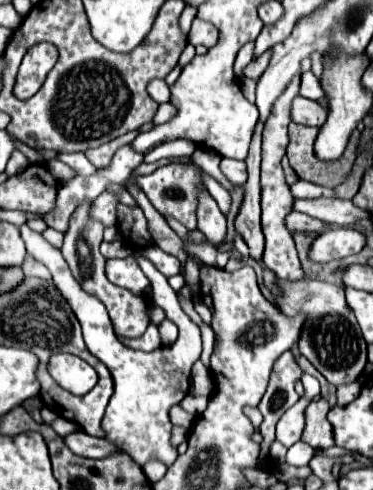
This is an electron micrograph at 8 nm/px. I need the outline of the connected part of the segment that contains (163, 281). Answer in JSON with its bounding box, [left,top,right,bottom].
[21,224,201,466]

